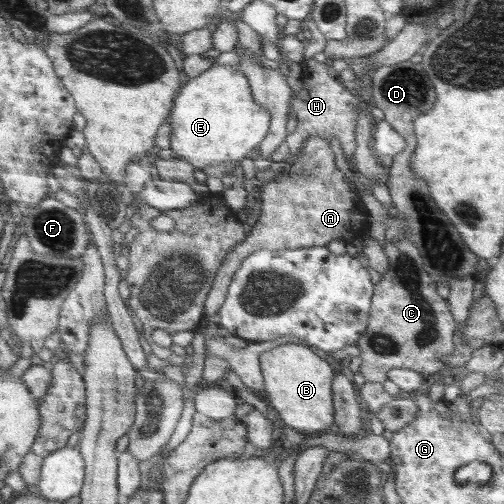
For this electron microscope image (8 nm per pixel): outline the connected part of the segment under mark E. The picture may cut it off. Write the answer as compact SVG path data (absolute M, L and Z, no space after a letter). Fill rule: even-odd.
M218 66L202 72L180 90L169 118L170 151L186 159L195 170L229 160L242 160L270 132L271 114L256 102L248 77L234 66Z

